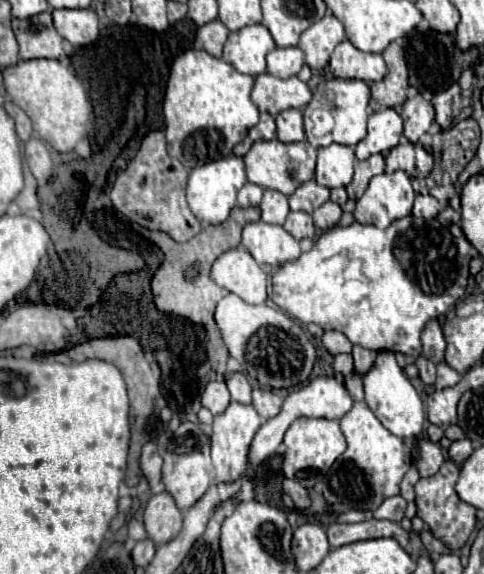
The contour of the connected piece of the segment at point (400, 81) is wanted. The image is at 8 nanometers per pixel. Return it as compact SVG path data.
M391 43L383 51L383 59L387 63L387 77L379 83L371 83L371 101L369 107L379 111L379 107L399 109L407 99L407 63L403 57L403 49L397 43Z

